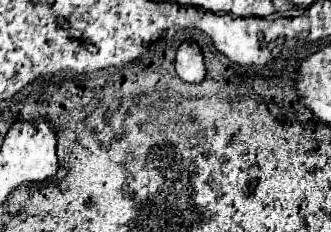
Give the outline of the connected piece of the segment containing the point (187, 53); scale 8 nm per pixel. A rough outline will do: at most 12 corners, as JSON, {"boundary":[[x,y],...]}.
{"boundary":[[182,41],[176,75],[186,83],[206,77],[202,51],[194,41]]}

